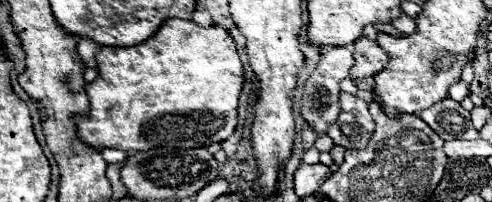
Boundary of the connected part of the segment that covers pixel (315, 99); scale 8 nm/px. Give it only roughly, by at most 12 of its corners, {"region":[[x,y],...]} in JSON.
{"region":[[331,46],[305,82],[301,114],[317,134],[339,114],[351,48]]}

